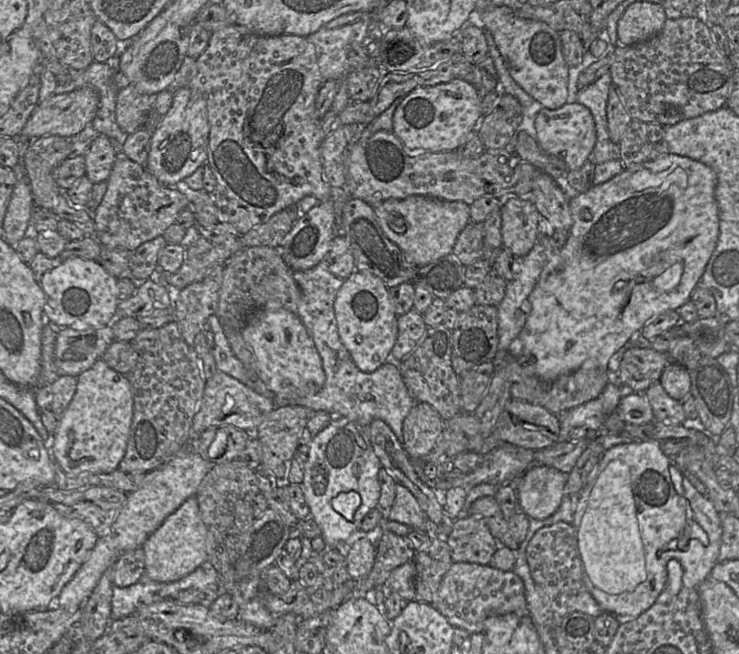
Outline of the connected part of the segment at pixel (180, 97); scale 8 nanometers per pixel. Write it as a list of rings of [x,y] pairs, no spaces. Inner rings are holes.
[[[187,86],[173,93],[173,102],[152,130],[151,148],[145,168],[162,184],[175,186],[203,166],[208,158],[209,124],[206,99],[202,93]]]

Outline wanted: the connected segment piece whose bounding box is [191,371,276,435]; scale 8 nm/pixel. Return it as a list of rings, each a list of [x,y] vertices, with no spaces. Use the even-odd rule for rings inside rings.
[[[217,371],[206,381],[201,403],[193,417],[192,435],[198,435],[208,428],[224,425],[231,425],[253,434],[275,407],[273,399],[258,394],[237,379],[222,371]]]

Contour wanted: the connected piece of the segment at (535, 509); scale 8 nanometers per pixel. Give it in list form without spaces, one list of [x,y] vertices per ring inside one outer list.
[[[532,465],[515,481],[521,511],[537,520],[548,518],[559,508],[566,482],[566,473],[553,467]]]

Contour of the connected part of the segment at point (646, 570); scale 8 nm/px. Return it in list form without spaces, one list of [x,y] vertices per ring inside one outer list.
[[[633,441],[619,444],[599,457],[577,496],[572,525],[577,531],[582,580],[603,612],[619,619],[636,618],[655,603],[667,585],[667,563],[671,559],[681,564],[682,585],[686,588],[698,588],[717,563],[722,540],[720,513],[683,474],[683,494],[679,495],[670,477],[670,465],[676,467],[657,443]]]

